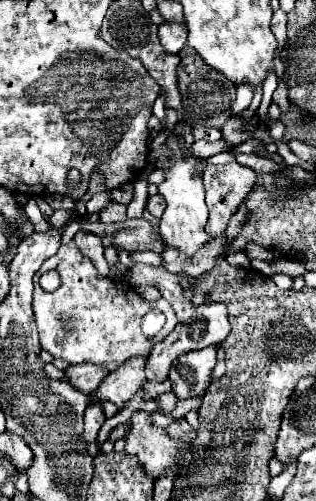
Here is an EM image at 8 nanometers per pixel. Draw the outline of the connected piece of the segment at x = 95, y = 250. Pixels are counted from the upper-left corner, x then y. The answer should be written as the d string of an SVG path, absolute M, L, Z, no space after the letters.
M81 229L81 231L75 235L75 243L77 243L77 247L83 251L83 255L87 255L87 257L95 263L97 271L99 271L103 277L107 277L109 265L107 265L107 261L105 261L105 257L103 257L103 241L101 241L101 237L95 235L95 233L91 233L91 231L83 231L83 229Z

